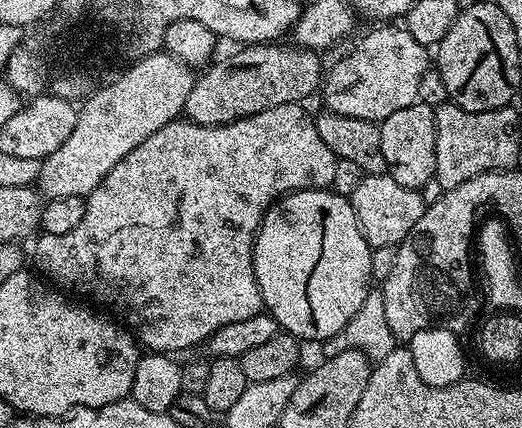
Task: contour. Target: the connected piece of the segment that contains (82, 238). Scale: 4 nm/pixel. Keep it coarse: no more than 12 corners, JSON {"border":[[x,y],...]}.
{"border":[[301,103],[172,119],[36,236],[153,353],[262,314],[253,241],[335,181]]}

